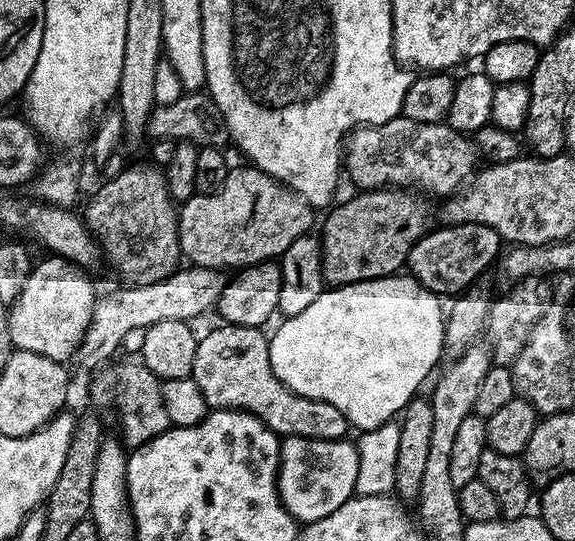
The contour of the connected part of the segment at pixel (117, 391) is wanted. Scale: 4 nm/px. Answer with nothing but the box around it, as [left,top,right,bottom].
[89,361,170,449]

